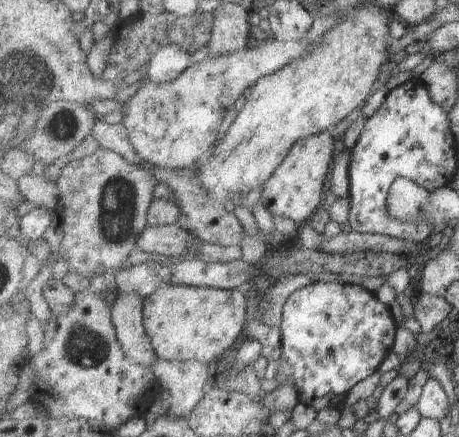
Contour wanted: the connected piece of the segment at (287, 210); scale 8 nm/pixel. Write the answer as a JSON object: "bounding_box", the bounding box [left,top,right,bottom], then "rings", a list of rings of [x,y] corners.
{"bounding_box":[261,131,335,226],"rings":[[[324,131],[299,140],[287,154],[275,173],[263,183],[261,201],[272,216],[291,218],[299,226],[304,224],[319,209],[323,201],[323,191],[327,175],[333,163],[335,139],[329,131]]]}

